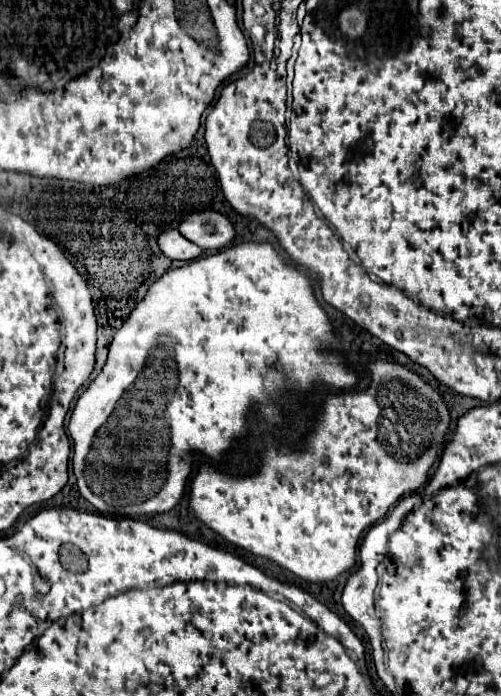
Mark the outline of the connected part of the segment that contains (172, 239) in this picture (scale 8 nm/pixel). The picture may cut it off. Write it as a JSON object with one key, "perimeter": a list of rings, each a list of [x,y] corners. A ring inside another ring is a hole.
{"perimeter":[[[169,229],[163,231],[159,235],[159,249],[165,253],[165,257],[169,259],[177,259],[177,261],[193,261],[197,257],[203,255],[203,249],[199,249],[195,243],[187,241],[177,229]]]}

